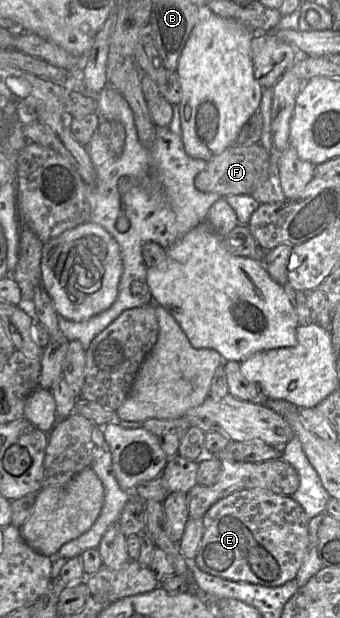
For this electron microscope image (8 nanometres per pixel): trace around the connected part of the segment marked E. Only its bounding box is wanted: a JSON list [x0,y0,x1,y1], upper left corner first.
[194,489,310,587]

